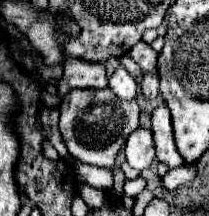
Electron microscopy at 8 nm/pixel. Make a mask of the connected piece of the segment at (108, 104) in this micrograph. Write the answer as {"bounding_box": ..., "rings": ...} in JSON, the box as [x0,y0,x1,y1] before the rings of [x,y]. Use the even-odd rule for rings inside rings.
{"bounding_box":[60,88,140,196],"rings":[[[76,88],[76,90],[70,90],[70,94],[66,94],[60,102],[60,132],[68,152],[80,162],[110,168],[114,174],[114,190],[122,196],[126,196],[122,190],[126,176],[122,170],[114,168],[114,162],[126,138],[140,126],[138,118],[140,118],[138,104],[122,102],[118,96],[112,94],[110,88],[104,88],[104,90]]]}

